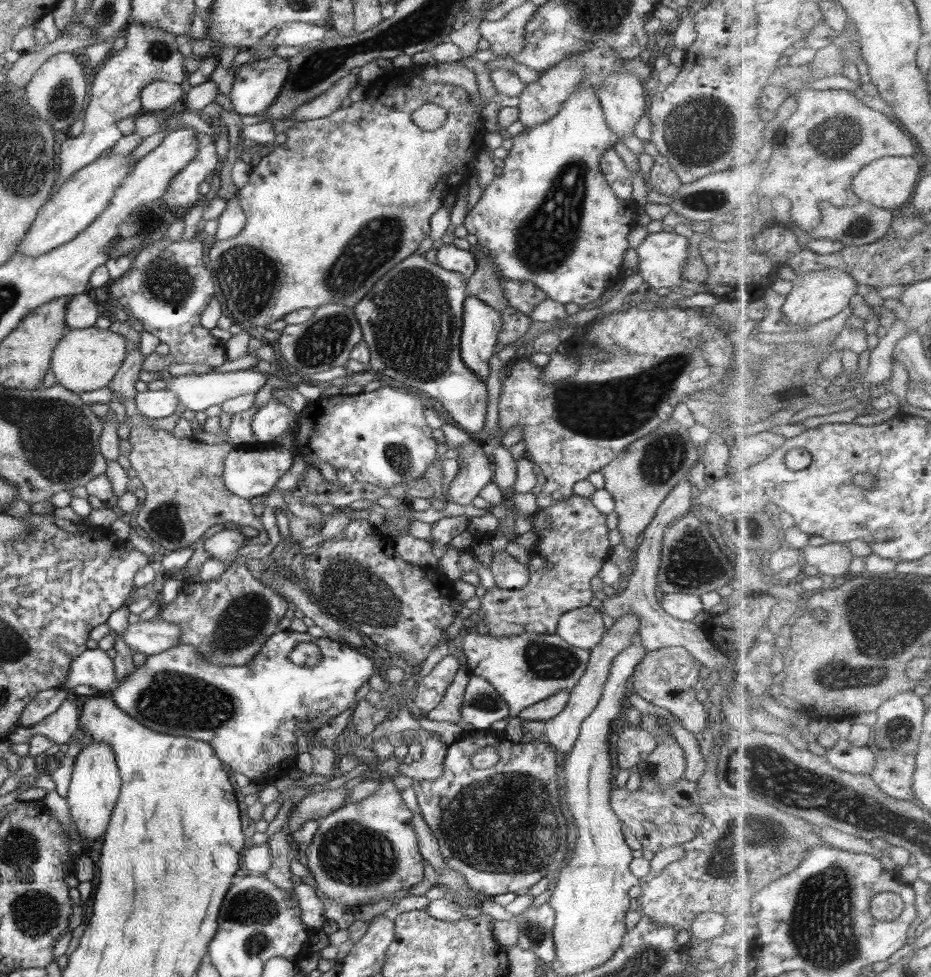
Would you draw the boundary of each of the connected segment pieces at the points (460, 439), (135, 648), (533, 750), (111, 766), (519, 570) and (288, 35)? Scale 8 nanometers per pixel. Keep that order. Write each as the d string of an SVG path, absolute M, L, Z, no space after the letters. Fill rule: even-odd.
M444 422L440 430L443 430L447 448L459 450L457 461L460 468L447 489L447 501L469 505L486 484L493 482L492 459L485 455L478 440L474 442L458 425Z
M160 618L129 624L121 636L123 642L134 652L154 656L177 646L181 636L178 626Z
M473 731L449 745L439 778L414 781L420 814L434 832L446 866L462 874L470 890L486 896L521 893L544 876L554 876L558 872L568 850L568 826L558 798L558 776L563 760L564 756L545 739L518 744L501 736ZM486 746L496 748L500 760L492 768L478 770L472 766L472 755Z
M86 741L74 760L74 772L65 797L70 818L73 818L76 830L81 836L82 845L95 844L95 841L106 832L120 790L121 777L110 745L106 745L106 741Z
M506 551L494 552L490 569L497 590L518 590L528 585L529 571L527 566L518 562Z
M292 22L281 25L278 36L274 40L274 47L302 47L310 42L324 41L329 25L312 25L309 23Z

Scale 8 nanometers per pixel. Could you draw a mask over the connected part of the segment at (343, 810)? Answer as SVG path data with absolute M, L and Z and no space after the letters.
M385 780L376 792L360 802L346 803L319 820L314 838L301 852L304 865L316 880L316 893L326 908L327 898L357 911L365 904L388 898L400 889L408 890L424 880L424 858L420 854L418 836L412 826L413 812L402 800L401 791L390 780Z

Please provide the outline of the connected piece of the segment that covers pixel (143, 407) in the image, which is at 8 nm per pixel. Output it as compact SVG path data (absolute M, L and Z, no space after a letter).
M148 389L137 392L134 399L139 414L148 418L166 418L178 410L178 398L170 390Z

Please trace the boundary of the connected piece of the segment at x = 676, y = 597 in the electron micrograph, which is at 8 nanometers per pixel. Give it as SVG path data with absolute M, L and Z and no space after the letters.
M664 593L660 606L674 618L691 621L698 616L699 612L713 606L713 601L693 594Z

